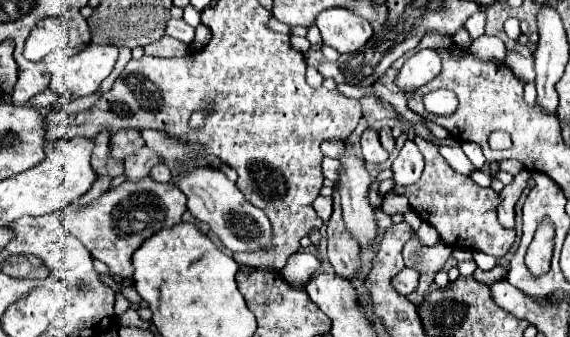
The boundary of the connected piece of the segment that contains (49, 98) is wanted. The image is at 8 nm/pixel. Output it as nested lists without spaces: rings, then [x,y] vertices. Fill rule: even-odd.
[[[46,88],[46,90],[42,90],[40,94],[36,94],[36,96],[30,100],[30,104],[32,104],[34,108],[50,108],[50,106],[56,104],[56,100],[58,100],[58,94],[56,94],[54,90]]]

